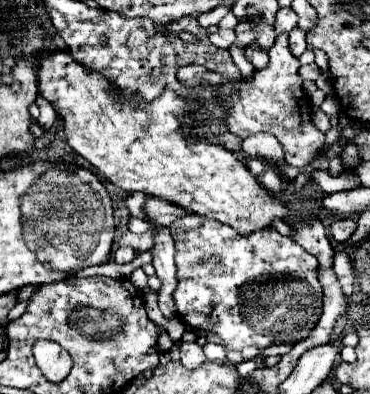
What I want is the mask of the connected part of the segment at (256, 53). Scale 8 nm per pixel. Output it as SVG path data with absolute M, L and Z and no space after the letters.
M252 43L252 45L246 49L246 57L252 61L252 65L254 65L256 69L260 69L260 67L264 67L264 65L268 63L268 53L266 53L264 49L260 49L256 43Z

